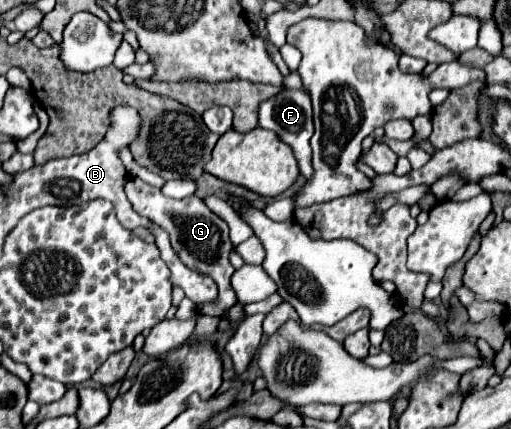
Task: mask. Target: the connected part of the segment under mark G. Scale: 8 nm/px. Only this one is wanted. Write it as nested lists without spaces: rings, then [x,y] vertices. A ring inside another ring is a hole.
[[[129,178],[125,184],[125,194],[137,214],[155,222],[155,226],[163,228],[169,234],[171,246],[185,266],[189,266],[201,274],[207,274],[217,282],[219,296],[215,302],[209,304],[211,312],[201,312],[201,314],[223,316],[223,312],[235,304],[235,292],[229,282],[231,274],[235,272],[235,268],[229,264],[229,252],[233,250],[233,246],[229,242],[229,228],[227,228],[225,220],[221,220],[217,214],[213,214],[201,198],[187,196],[183,200],[173,200],[173,198],[167,198],[159,188],[153,188],[147,182],[143,182],[141,178]]]

